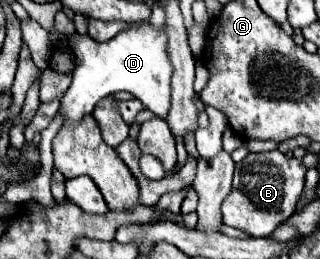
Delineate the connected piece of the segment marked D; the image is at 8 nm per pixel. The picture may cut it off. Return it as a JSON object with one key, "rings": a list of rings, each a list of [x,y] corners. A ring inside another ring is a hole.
{"rings":[[[144,26],[120,32],[108,42],[96,42],[90,36],[70,36],[70,48],[76,56],[74,80],[62,98],[62,112],[66,120],[80,120],[84,114],[92,114],[96,104],[116,92],[130,92],[150,112],[166,120],[170,112],[170,80],[174,66],[168,56],[168,32],[166,26]]]}

